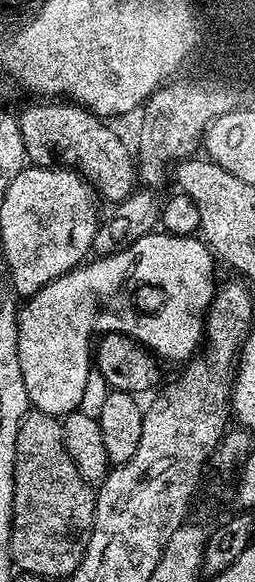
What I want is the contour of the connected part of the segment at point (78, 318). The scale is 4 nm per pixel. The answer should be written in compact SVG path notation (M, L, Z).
M152 230L137 238L137 242L125 250L84 262L61 278L49 282L40 292L34 292L24 303L27 305L17 312L19 361L28 405L34 411L56 418L68 416L78 409L96 334L123 332L147 347L163 362L190 360L196 355L205 336L207 308L215 297L217 287L215 264L216 257L198 235L174 236L162 230Z

